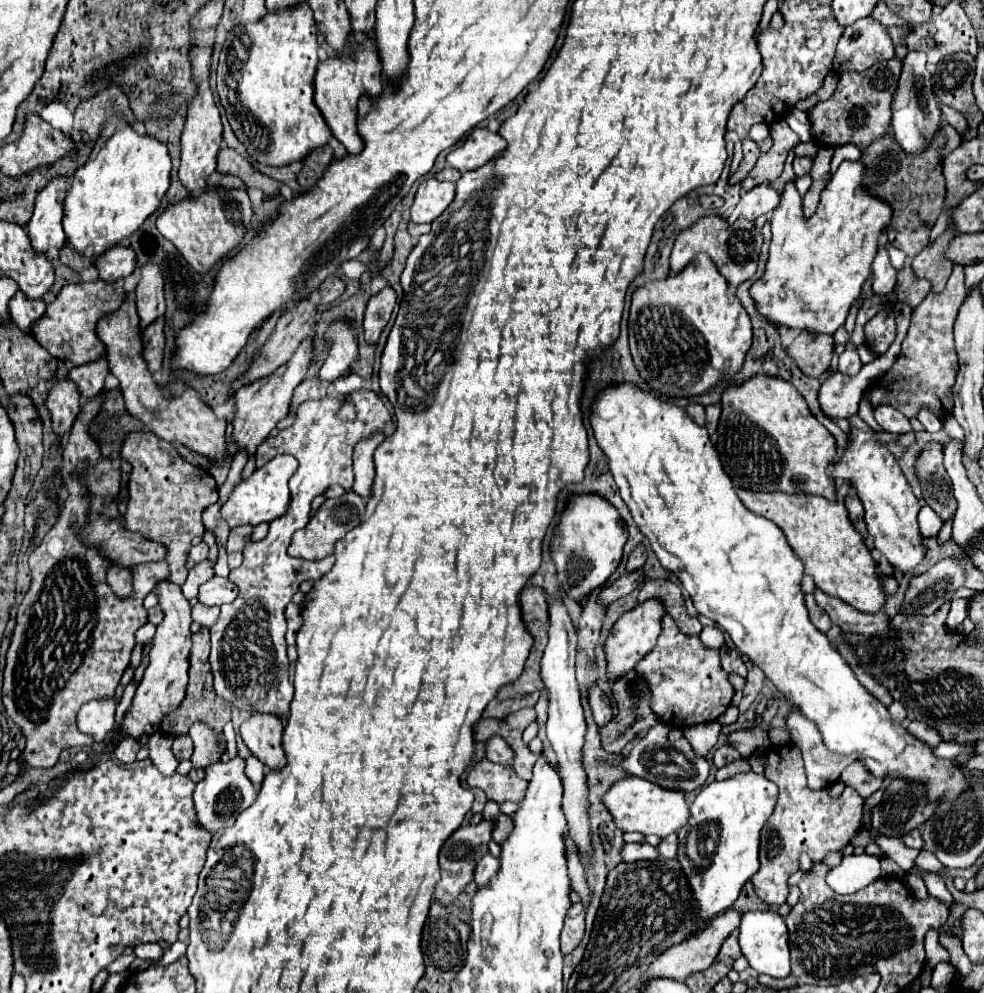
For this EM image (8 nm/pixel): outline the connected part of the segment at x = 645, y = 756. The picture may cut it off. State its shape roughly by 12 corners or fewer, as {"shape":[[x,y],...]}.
{"shape":[[658,723],[624,759],[624,771],[692,791],[710,765]]}

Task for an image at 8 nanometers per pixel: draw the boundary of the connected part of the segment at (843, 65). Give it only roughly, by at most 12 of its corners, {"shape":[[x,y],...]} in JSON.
{"shape":[[872,17],[844,29],[834,71],[892,59],[894,43]]}

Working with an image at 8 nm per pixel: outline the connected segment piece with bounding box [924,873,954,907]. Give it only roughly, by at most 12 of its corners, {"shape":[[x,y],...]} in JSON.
{"shape":[[934,873],[924,875],[928,893],[946,907],[954,897],[946,889],[944,879]]}

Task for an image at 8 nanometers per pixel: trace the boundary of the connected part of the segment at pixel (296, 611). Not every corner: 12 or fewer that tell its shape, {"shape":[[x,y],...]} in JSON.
{"shape":[[300,605],[286,607],[286,643],[294,645],[294,635],[302,627]]}

